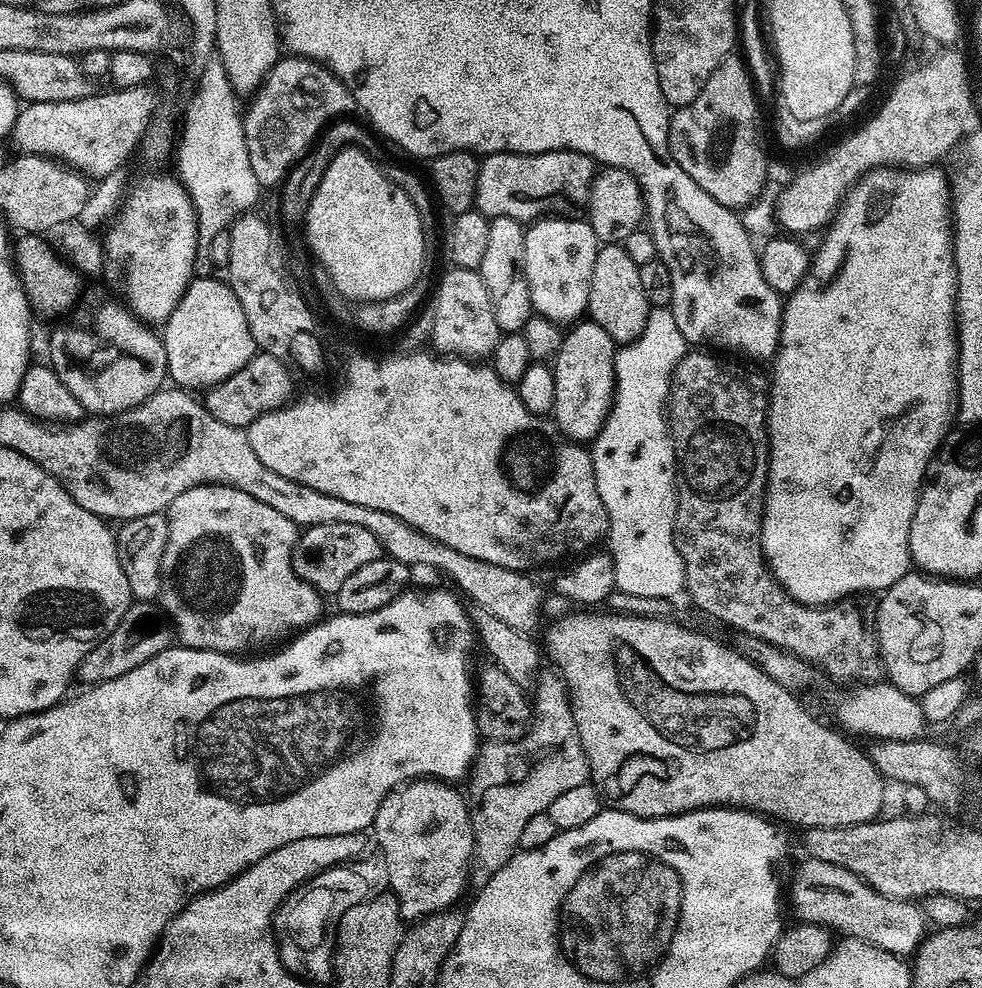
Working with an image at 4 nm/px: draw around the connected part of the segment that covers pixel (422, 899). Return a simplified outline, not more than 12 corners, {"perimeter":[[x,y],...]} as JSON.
{"perimeter":[[415,778],[374,825],[415,922],[459,898],[474,834],[463,791]]}

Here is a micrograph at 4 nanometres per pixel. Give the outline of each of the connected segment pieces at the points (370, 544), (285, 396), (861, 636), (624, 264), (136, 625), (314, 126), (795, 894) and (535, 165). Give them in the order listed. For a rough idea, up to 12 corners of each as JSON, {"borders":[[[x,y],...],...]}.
{"borders":[[[350,522],[299,533],[292,562],[301,579],[335,594],[380,539]],[[256,355],[207,389],[218,422],[247,429],[293,399],[289,365]],[[688,350],[672,537],[702,611],[834,676],[881,667],[855,599],[798,602],[760,541],[767,375]],[[597,247],[587,315],[617,345],[646,330],[640,265]],[[134,602],[75,670],[91,686],[168,648],[172,632],[150,602]],[[305,56],[276,61],[243,113],[261,189],[357,111]],[[811,858],[792,876],[797,921],[901,958],[926,935],[919,903]],[[489,152],[475,211],[521,222],[587,209],[594,161]]]}

